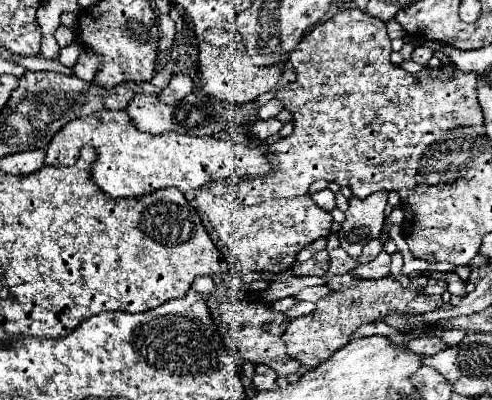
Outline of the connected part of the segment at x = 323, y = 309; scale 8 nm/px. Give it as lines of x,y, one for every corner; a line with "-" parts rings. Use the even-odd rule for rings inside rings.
352,274
334,276
328,282
328,287
333,293
318,300
316,310
312,314
292,320
286,332
282,334
288,356
292,356
294,360
298,360
300,364
308,368
316,368
320,362
328,360
328,356
332,356
336,350
346,346
350,342
350,334
360,324
378,322
390,310
400,310
408,314
424,314
441,307
443,305
441,295
422,294
424,286
426,286
426,278
412,278
410,288
402,288
402,284
396,278
360,280

